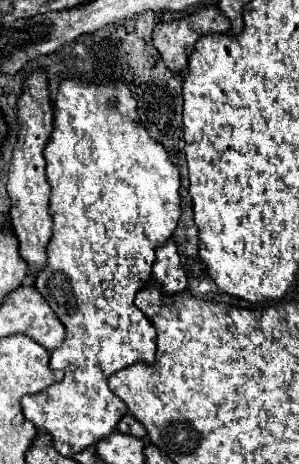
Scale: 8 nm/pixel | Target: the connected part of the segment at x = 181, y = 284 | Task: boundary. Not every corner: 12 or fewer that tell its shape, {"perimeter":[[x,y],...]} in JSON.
{"perimeter":[[175,242],[155,248],[153,280],[167,294],[183,292],[187,276]]}

